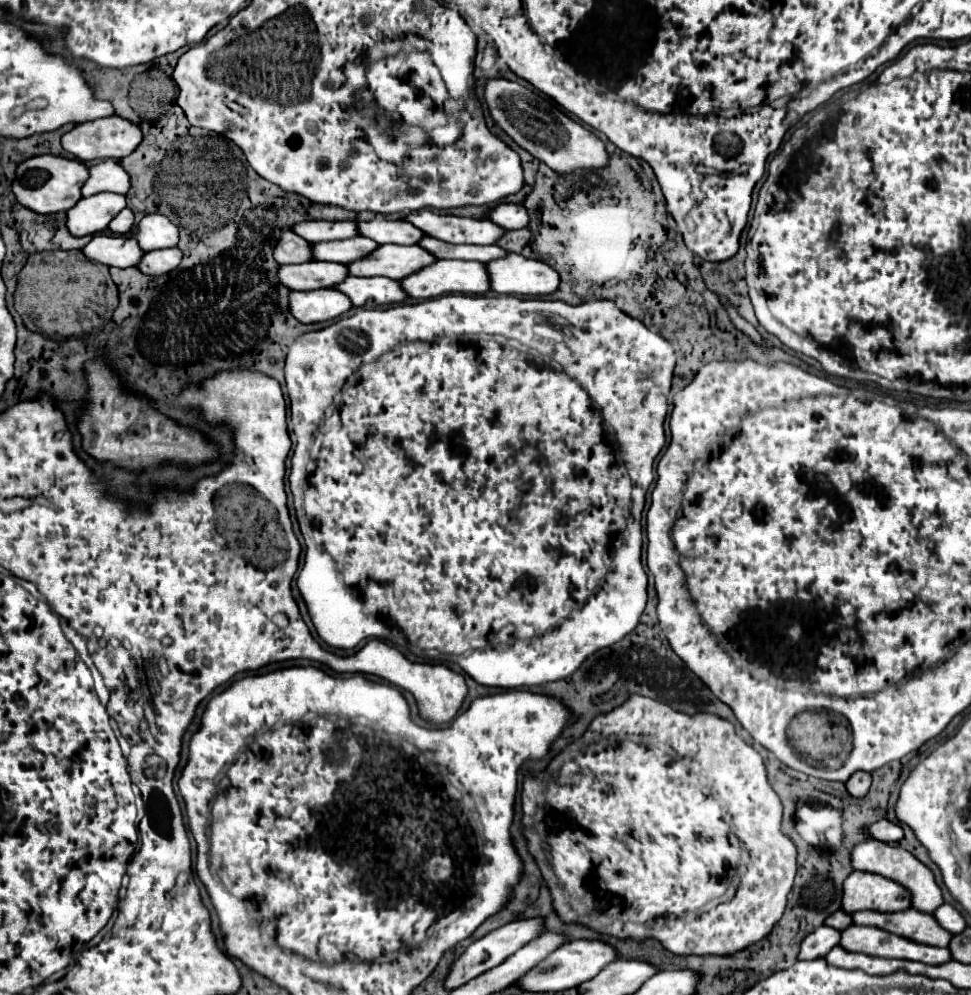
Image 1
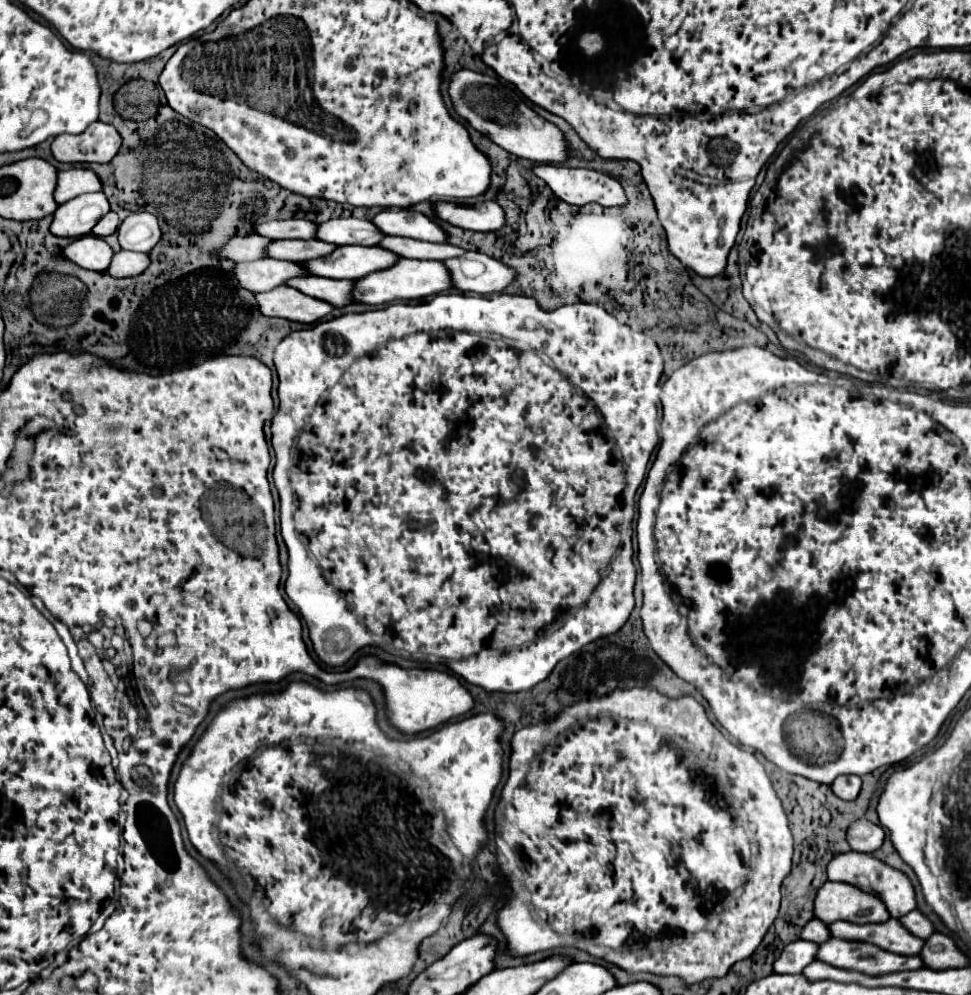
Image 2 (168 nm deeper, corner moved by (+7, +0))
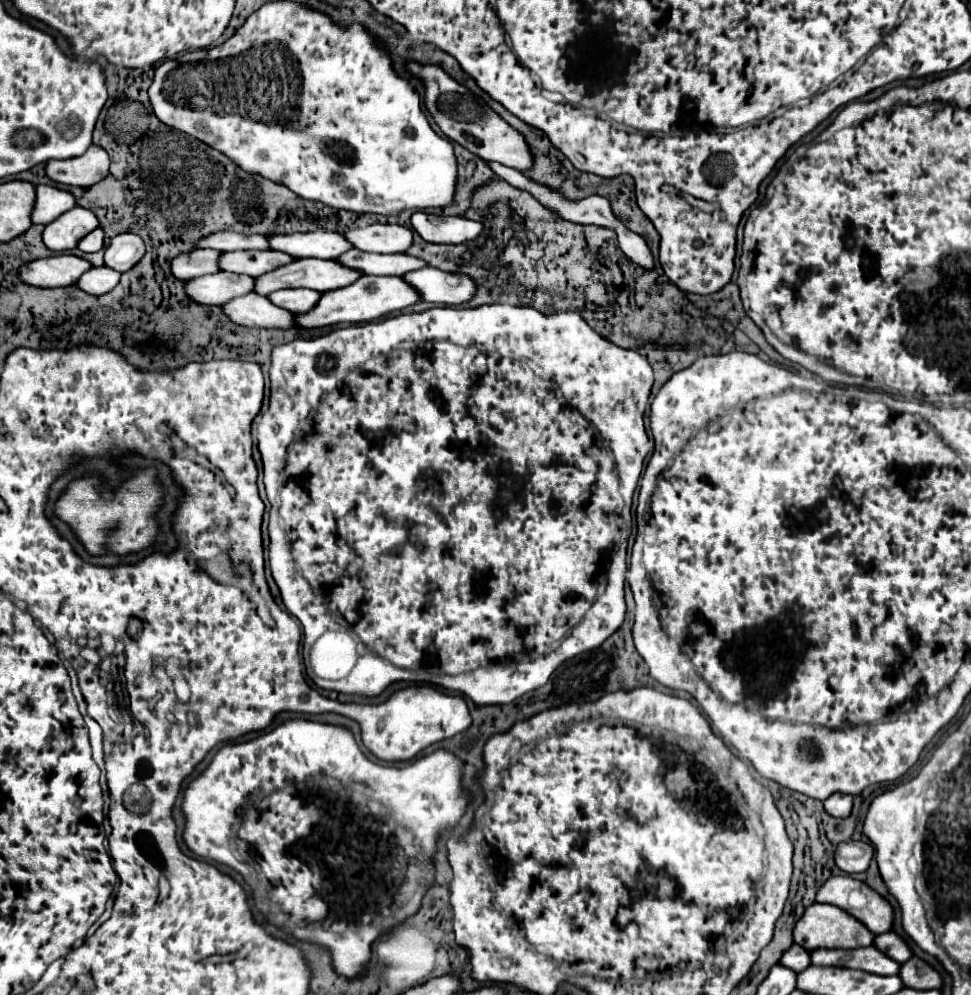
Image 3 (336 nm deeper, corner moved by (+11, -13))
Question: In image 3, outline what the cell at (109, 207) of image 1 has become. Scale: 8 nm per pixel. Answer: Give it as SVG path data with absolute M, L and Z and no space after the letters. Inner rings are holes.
M75 206L45 226L43 242L53 252L71 250L85 234L93 232L97 226L97 216L91 210Z

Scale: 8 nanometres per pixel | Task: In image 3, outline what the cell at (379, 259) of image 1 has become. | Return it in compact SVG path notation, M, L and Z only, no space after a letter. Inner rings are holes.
M305 258L289 262L287 266L279 266L255 278L255 292L263 296L281 288L311 288L317 292L327 292L343 288L355 282L359 276L361 272L341 266L335 260Z

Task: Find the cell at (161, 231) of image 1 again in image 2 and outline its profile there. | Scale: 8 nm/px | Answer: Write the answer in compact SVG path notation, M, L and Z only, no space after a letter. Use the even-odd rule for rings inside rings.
M131 213L119 225L121 249L149 253L161 239L159 219L151 213Z

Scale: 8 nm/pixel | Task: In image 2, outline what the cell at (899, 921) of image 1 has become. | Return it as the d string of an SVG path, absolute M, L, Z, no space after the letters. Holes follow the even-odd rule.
M893 917L883 925L855 925L851 921L835 921L829 925L829 931L833 937L875 943L881 949L901 955L917 955L919 949L923 949L925 945L925 939L907 933L901 921Z

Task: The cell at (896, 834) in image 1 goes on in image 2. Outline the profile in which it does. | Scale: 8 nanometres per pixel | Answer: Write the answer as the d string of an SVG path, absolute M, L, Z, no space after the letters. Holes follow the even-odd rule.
M859 819L851 823L847 831L847 841L851 849L861 853L873 853L883 845L883 839L885 839L885 831L867 819Z

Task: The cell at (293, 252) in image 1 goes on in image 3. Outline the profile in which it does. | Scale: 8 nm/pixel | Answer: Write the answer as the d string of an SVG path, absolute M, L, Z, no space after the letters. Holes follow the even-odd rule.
M191 250L187 254L177 254L171 260L171 274L179 280L189 280L205 274L219 272L217 260L219 260L217 250Z

